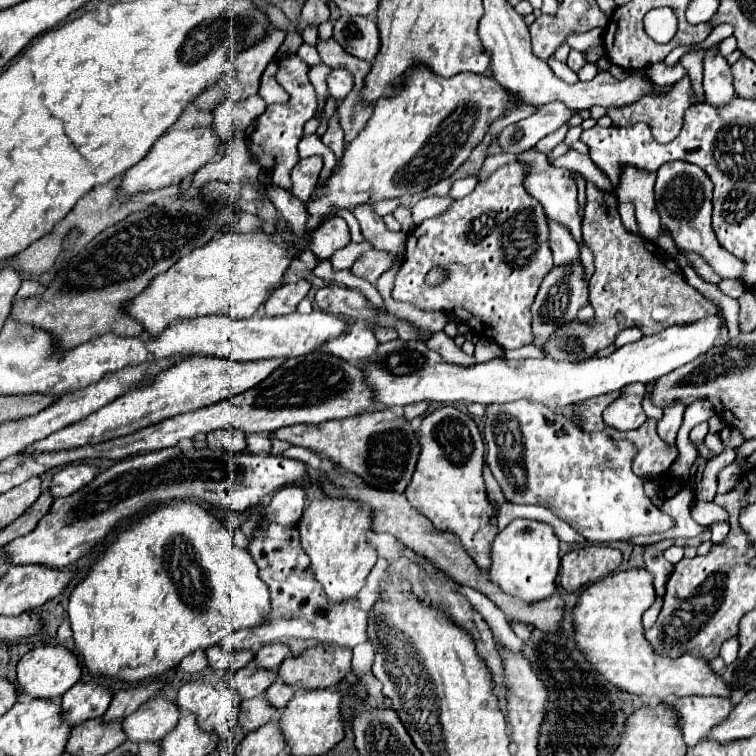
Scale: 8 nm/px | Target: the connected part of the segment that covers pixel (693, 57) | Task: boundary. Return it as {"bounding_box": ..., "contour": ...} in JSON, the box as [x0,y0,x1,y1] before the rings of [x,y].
{"bounding_box":[679,49,709,103],"contour":[[[693,49],[693,51],[685,53],[685,55],[679,59],[679,63],[685,67],[687,75],[691,77],[693,88],[697,89],[693,90],[693,92],[695,93],[695,98],[698,103],[704,102],[704,91],[702,86],[703,59],[705,59],[707,51],[709,51],[709,49],[697,49],[697,51]]]}

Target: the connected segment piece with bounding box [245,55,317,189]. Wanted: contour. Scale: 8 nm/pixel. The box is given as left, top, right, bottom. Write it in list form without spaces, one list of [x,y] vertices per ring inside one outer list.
[[[289,55],[279,61],[279,71],[277,71],[277,81],[279,85],[289,93],[289,103],[285,105],[269,105],[267,111],[257,119],[257,125],[251,135],[245,137],[245,145],[251,153],[251,159],[269,171],[271,179],[275,185],[283,189],[291,189],[291,169],[299,163],[299,153],[297,145],[303,137],[303,125],[315,115],[317,111],[317,95],[315,89],[307,77],[309,67],[303,63],[297,55]]]

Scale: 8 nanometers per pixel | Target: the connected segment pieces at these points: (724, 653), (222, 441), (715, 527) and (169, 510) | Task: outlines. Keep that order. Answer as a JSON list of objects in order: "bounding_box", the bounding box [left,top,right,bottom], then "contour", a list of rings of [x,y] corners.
[{"bounding_box":[719,637,739,665],"contour":[[[731,637],[731,639],[727,639],[727,641],[721,645],[719,657],[729,665],[729,663],[735,661],[735,657],[737,657],[737,649],[739,649],[739,641],[737,641],[737,637]]]},{"bounding_box":[207,429,247,453],"contour":[[[217,429],[207,433],[207,447],[209,449],[221,449],[229,453],[239,453],[247,449],[245,433],[235,431],[235,429]]]},{"bounding_box":[711,521,729,543],"contour":[[[717,521],[711,525],[711,541],[721,543],[729,531],[729,521]]]},{"bounding_box":[69,501,271,683],"contour":[[[171,501],[173,505],[163,505],[159,509],[155,509],[153,513],[145,515],[141,521],[133,523],[127,531],[121,531],[117,541],[105,551],[105,555],[101,555],[95,565],[91,567],[91,573],[73,589],[71,597],[69,597],[69,621],[71,621],[71,629],[73,629],[73,641],[75,641],[75,649],[79,651],[79,655],[83,657],[83,667],[91,673],[91,675],[99,675],[99,677],[111,677],[115,681],[123,681],[123,683],[141,683],[149,677],[157,677],[167,673],[169,669],[177,667],[181,663],[183,657],[199,651],[199,649],[209,649],[217,643],[221,643],[225,637],[229,637],[233,631],[239,629],[251,629],[251,627],[259,627],[267,621],[267,617],[271,615],[271,599],[269,599],[269,587],[259,579],[259,569],[253,561],[253,557],[249,555],[249,551],[239,549],[233,541],[233,535],[223,527],[221,521],[217,521],[211,513],[207,513],[203,507],[187,503],[187,501]]]}]

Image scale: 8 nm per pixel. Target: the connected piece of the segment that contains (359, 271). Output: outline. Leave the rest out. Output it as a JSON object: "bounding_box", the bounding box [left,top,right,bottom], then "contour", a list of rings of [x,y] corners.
{"bounding_box":[351,251,393,283],"contour":[[[365,251],[351,267],[351,273],[355,277],[361,277],[361,279],[367,279],[369,283],[375,283],[379,279],[379,275],[383,271],[387,271],[393,263],[393,257],[391,253],[387,251]]]}

